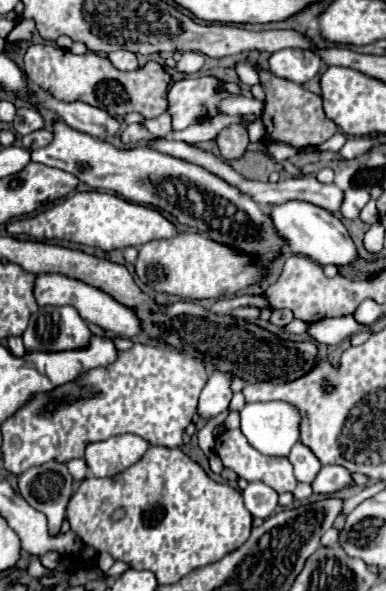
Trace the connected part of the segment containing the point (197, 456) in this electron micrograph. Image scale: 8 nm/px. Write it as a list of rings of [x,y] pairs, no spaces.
[[[197,433],[192,436],[188,444],[183,445],[181,448],[184,453],[186,453],[186,455],[188,455],[193,461],[198,463],[212,479],[219,483],[230,483],[229,481],[224,480],[221,475],[214,474],[211,471],[208,458],[198,446]]]

